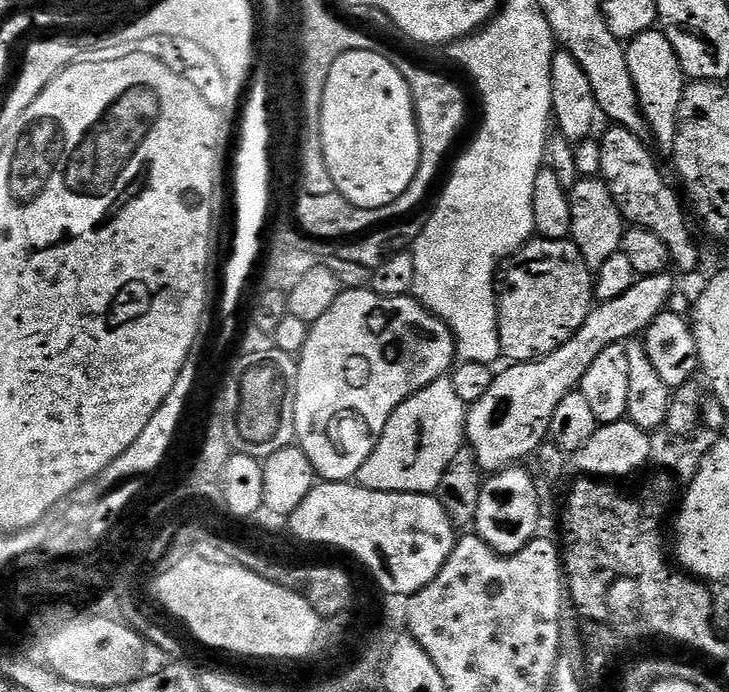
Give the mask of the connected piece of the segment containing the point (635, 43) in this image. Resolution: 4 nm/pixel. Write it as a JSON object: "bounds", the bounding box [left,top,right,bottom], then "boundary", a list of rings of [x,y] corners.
{"bounds":[626,30,686,150],"boundary":[[[649,30],[638,34],[626,44],[626,66],[630,66],[630,78],[634,78],[634,90],[638,94],[638,102],[642,114],[646,118],[651,135],[656,136],[658,143],[664,150],[671,149],[676,137],[676,123],[678,122],[678,110],[682,102],[682,94],[686,87],[684,68],[680,65],[680,59],[676,53],[676,46],[660,30]]]}

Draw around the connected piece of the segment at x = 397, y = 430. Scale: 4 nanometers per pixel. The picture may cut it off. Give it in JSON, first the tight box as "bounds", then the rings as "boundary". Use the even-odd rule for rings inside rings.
{"bounds":[358,392,468,493],"boundary":[[[416,392],[386,422],[386,430],[374,446],[374,454],[366,458],[358,483],[375,492],[435,493],[442,474],[454,462],[454,454],[465,447],[468,408],[464,396],[455,392]]]}

